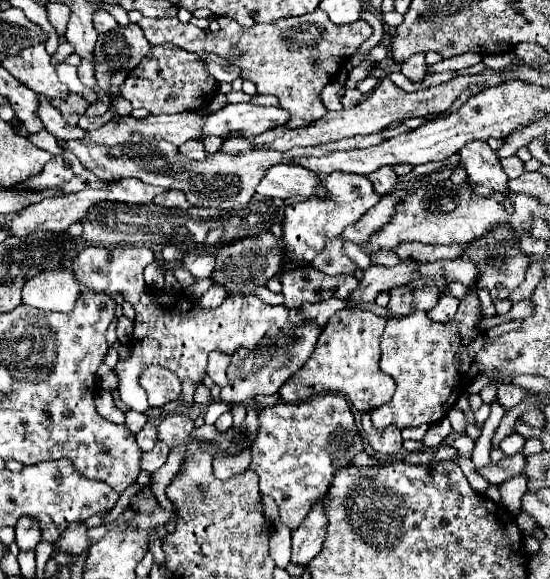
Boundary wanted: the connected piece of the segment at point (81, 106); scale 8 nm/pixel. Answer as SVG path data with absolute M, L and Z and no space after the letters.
M69 93L67 99L59 99L59 101L51 101L51 103L63 113L65 121L73 123L73 125L77 125L79 117L85 115L87 107L91 105L83 95L77 95L77 93Z

